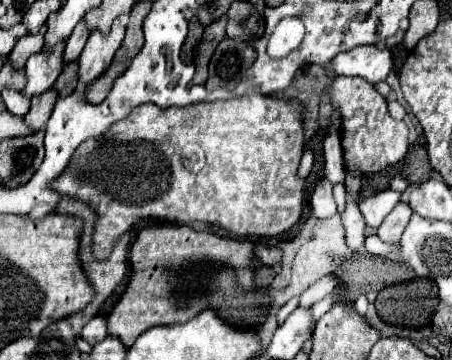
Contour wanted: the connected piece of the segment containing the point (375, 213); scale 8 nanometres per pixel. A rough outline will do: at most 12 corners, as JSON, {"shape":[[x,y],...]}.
{"shape":[[385,189],[371,197],[355,193],[365,223],[377,229],[401,201],[401,193]]}

